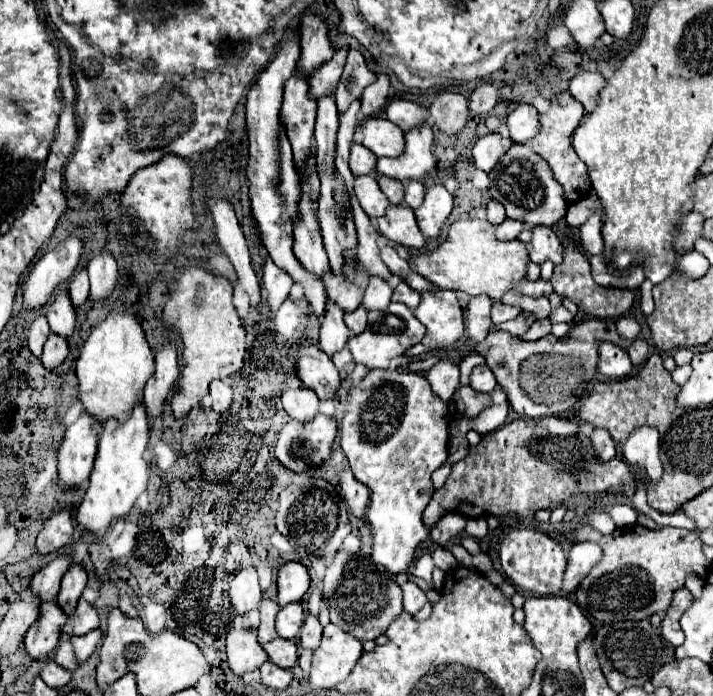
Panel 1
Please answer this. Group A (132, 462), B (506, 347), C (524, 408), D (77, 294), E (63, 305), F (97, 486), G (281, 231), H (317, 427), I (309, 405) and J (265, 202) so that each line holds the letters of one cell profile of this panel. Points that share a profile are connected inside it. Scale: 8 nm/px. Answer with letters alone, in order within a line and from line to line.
A F
B C
D
E
G J
H
I

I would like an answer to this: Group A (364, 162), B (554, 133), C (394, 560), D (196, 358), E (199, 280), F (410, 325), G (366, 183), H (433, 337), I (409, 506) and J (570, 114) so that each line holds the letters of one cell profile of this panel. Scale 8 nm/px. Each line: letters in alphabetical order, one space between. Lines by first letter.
A
B J
C I
D E
F
G
H

